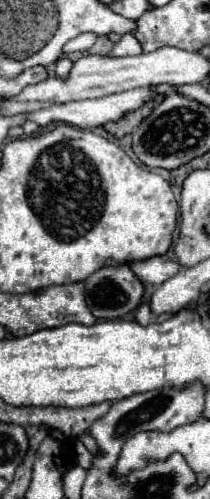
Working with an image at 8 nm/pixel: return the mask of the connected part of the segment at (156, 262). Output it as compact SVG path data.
M150 257L150 259L142 259L142 261L130 263L130 269L134 271L134 275L136 275L142 283L160 285L160 283L164 283L168 277L172 277L174 273L178 273L178 271L180 271L180 265L178 265L178 261L174 261L174 259Z

